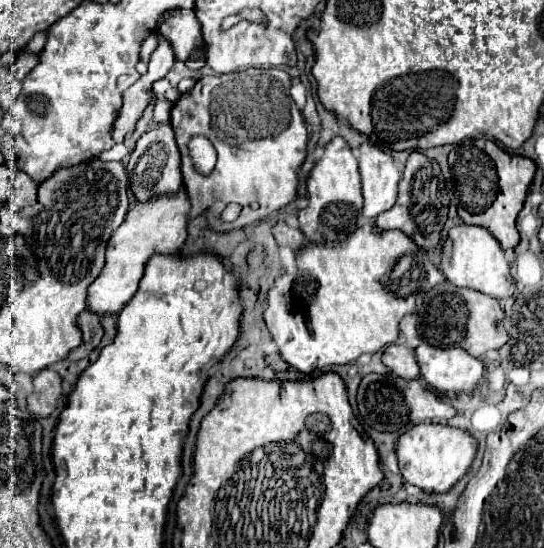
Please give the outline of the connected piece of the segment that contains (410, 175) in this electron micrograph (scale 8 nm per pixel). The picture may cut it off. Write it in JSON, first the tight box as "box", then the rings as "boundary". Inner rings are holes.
{"box":[376,151,450,249],"boundary":[[[412,151],[402,173],[398,201],[390,211],[380,213],[380,217],[376,217],[376,225],[384,231],[400,229],[408,233],[408,237],[412,237],[422,249],[436,249],[440,245],[442,227],[448,221],[448,205],[450,205],[450,199],[446,193],[446,181],[438,161],[428,159],[418,151]]]}

